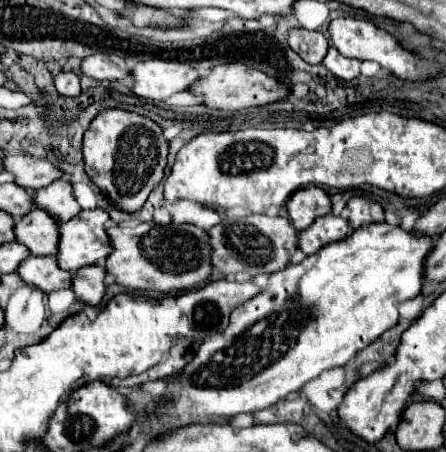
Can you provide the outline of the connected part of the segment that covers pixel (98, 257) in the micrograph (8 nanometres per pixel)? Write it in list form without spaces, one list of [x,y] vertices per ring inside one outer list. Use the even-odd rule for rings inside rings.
[[[90,209],[80,211],[76,217],[62,223],[58,229],[58,267],[72,273],[80,267],[102,263],[112,251],[112,245],[104,229],[104,223],[108,219],[110,217],[106,211]]]

